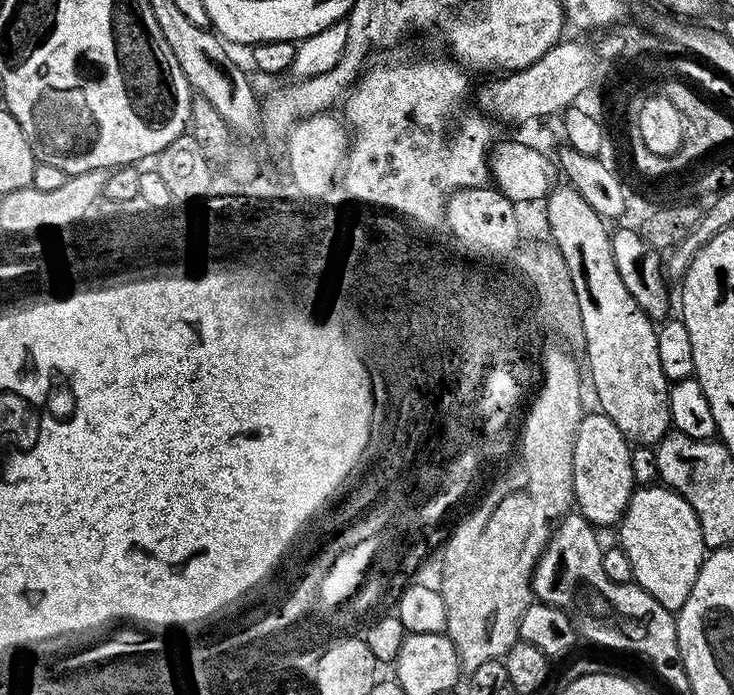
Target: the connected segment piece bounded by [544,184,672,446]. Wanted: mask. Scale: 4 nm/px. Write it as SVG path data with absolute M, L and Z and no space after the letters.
M569 184L557 185L545 201L546 220L550 228L551 241L561 250L570 272L578 306L582 309L584 331L583 355L588 355L588 368L592 371L592 388L596 391L599 411L622 430L626 439L636 446L655 446L668 435L672 419L668 409L670 381L662 374L662 362L658 358L658 331L653 319L647 316L634 302L634 296L626 289L614 266L612 240L605 219Z

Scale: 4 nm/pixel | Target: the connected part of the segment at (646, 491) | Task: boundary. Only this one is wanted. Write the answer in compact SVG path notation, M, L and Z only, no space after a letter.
M659 483L640 486L633 491L618 531L618 544L630 558L633 581L666 610L679 613L706 559L702 526L694 508L672 488Z

